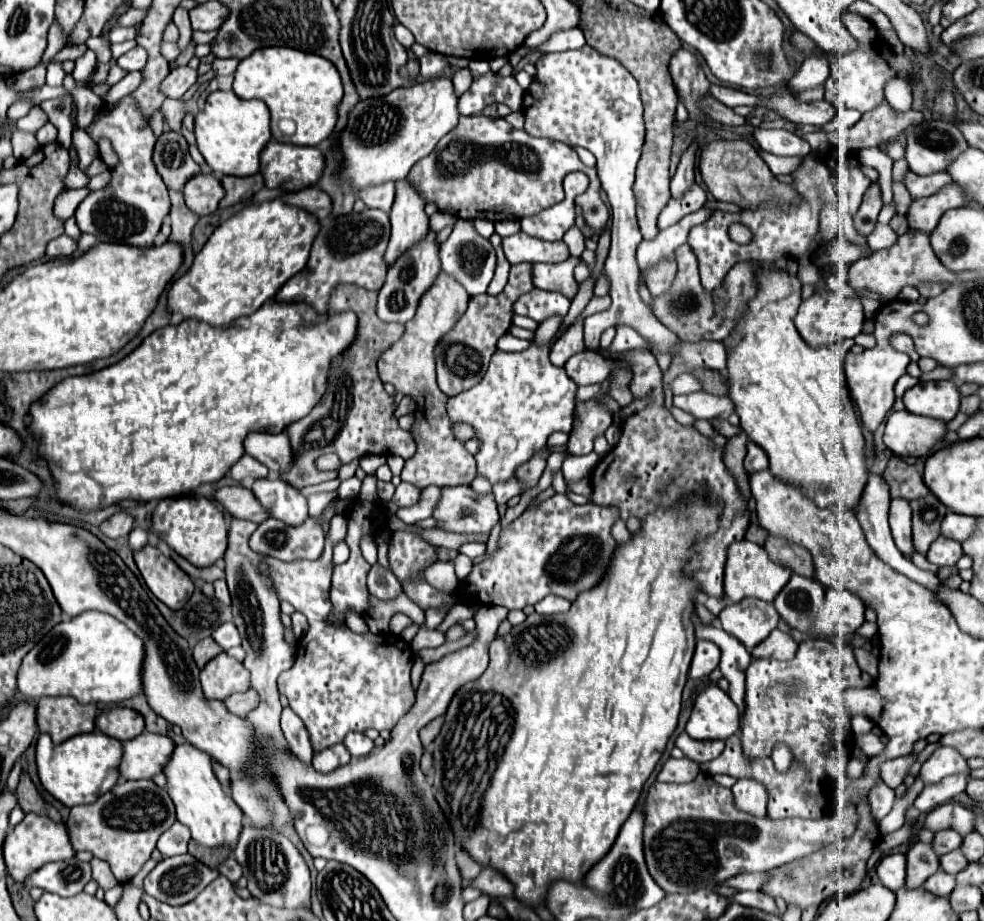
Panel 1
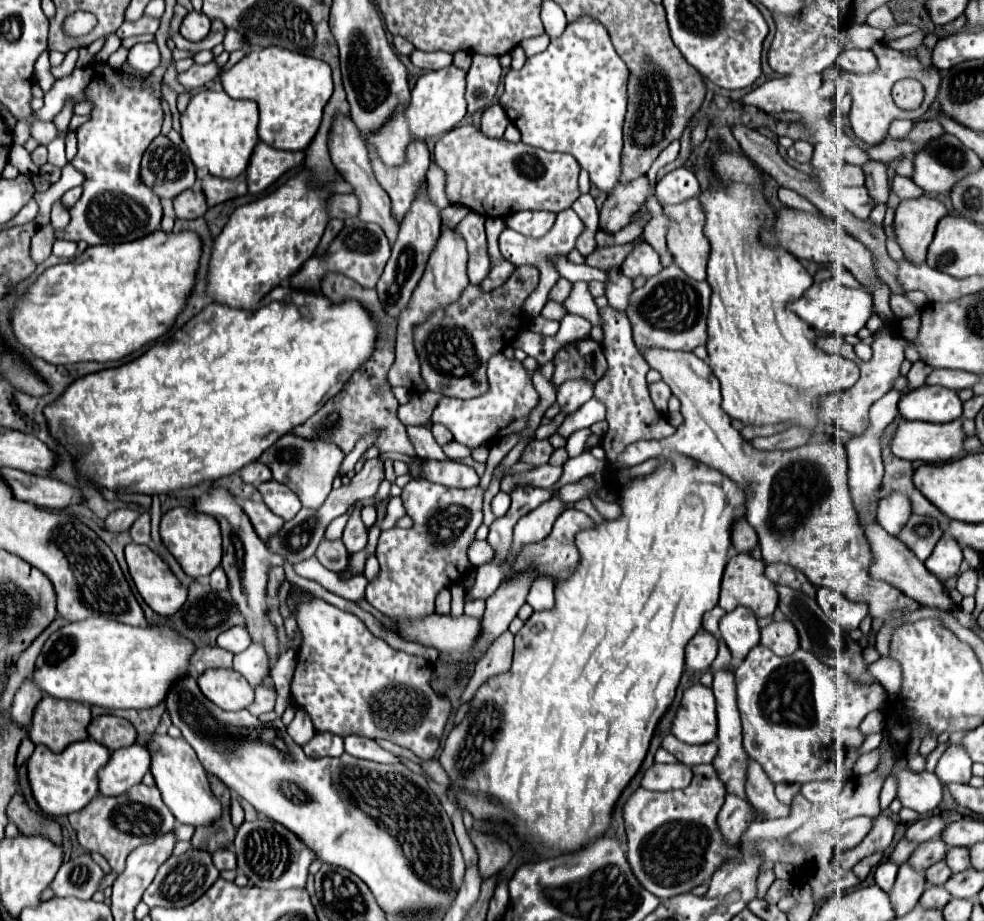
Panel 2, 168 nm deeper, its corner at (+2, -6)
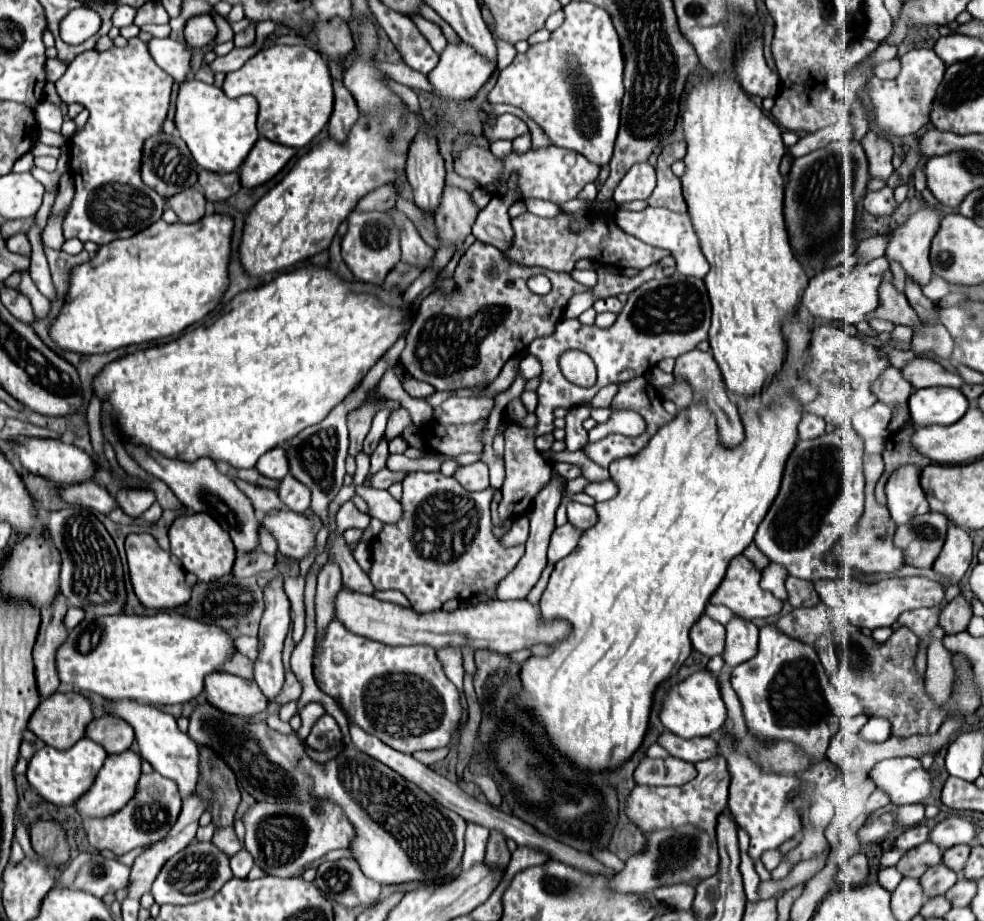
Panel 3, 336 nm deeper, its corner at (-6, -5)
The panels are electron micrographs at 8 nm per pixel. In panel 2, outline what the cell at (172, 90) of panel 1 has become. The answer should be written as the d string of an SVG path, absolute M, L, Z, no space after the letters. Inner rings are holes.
M212 61L208 65L192 65L186 73L180 73L178 75L178 81L188 89L198 89L198 87L204 87L208 81L212 81L216 75L220 73L220 67Z

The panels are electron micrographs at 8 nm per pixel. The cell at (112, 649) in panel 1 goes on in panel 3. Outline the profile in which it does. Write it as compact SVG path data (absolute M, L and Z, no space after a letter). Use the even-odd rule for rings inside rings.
M158 612L154 616L136 616L136 614L112 614L100 618L82 620L74 630L70 630L68 642L60 646L56 654L60 680L74 684L82 690L96 692L104 698L132 698L146 704L166 706L166 704L184 704L200 696L204 690L204 678L212 672L218 672L226 660L236 654L234 638L220 626L204 624L182 614Z

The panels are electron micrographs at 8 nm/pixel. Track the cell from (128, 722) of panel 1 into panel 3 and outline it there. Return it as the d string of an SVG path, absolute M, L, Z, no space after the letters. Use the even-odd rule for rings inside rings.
M112 716L94 718L86 728L86 738L98 742L108 754L126 752L134 742L134 730L128 722Z

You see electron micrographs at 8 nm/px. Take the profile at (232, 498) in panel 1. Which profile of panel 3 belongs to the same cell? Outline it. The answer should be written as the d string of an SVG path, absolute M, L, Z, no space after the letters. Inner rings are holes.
M278 510L266 514L262 522L264 526L268 526L268 530L272 530L278 542L278 550L284 556L302 560L314 552L316 532L306 516L296 514L292 510Z

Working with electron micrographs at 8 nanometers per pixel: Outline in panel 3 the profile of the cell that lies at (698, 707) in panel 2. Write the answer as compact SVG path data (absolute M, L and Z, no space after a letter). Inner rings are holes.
M698 670L690 674L686 680L674 684L664 698L660 722L682 738L694 738L694 736L710 736L718 732L726 722L726 706L720 696L720 682L710 670Z

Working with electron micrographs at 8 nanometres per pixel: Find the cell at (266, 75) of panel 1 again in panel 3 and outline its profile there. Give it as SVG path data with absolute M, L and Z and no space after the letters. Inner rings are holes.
M276 44L264 48L262 52L252 56L240 70L228 72L222 90L228 98L238 98L244 94L254 96L260 104L260 136L292 148L306 146L324 128L334 106L328 64L324 62L324 58L320 58L318 52L310 50L308 46Z

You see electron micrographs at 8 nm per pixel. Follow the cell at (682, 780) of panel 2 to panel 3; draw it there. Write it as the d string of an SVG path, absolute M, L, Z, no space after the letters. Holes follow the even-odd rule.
M644 756L634 770L636 784L656 784L656 786L682 786L696 778L694 764L680 758L648 758Z

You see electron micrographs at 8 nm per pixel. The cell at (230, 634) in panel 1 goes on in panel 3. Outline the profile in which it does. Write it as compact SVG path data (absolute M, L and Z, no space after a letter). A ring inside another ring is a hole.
M240 636L236 638L236 648L240 654L248 656L250 660L258 658L258 638L250 638L250 636Z

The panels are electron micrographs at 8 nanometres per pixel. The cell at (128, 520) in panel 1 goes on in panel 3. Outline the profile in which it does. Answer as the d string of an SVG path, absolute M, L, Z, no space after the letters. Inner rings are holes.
M122 488L116 494L118 506L128 514L128 516L142 516L144 510L148 510L148 506L152 506L152 502L156 500L152 490L146 488Z

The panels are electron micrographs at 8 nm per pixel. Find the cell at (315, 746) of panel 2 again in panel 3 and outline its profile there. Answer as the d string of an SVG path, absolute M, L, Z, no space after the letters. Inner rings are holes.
M324 714L312 726L312 730L306 738L306 744L314 750L326 750L328 746L332 746L338 740L342 740L342 734L340 734L340 728L338 728L336 720L330 714Z

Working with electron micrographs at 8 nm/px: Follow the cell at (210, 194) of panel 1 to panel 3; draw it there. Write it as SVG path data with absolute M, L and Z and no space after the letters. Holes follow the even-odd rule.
M196 186L170 196L166 204L176 212L180 222L186 222L186 224L198 222L206 214L206 198L204 194L200 194Z

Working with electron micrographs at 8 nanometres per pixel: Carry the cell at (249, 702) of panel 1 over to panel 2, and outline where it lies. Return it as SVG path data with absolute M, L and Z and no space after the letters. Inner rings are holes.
M256 687L256 699L254 703L248 707L248 711L256 717L260 717L262 713L268 713L274 709L274 701L276 701L276 691L268 691L266 687Z

